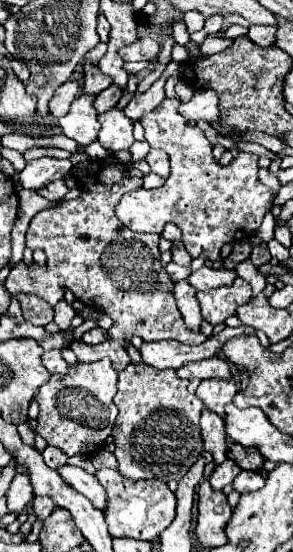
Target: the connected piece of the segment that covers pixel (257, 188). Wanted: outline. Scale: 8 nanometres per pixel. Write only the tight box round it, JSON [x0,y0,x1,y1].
[115,98,273,262]

